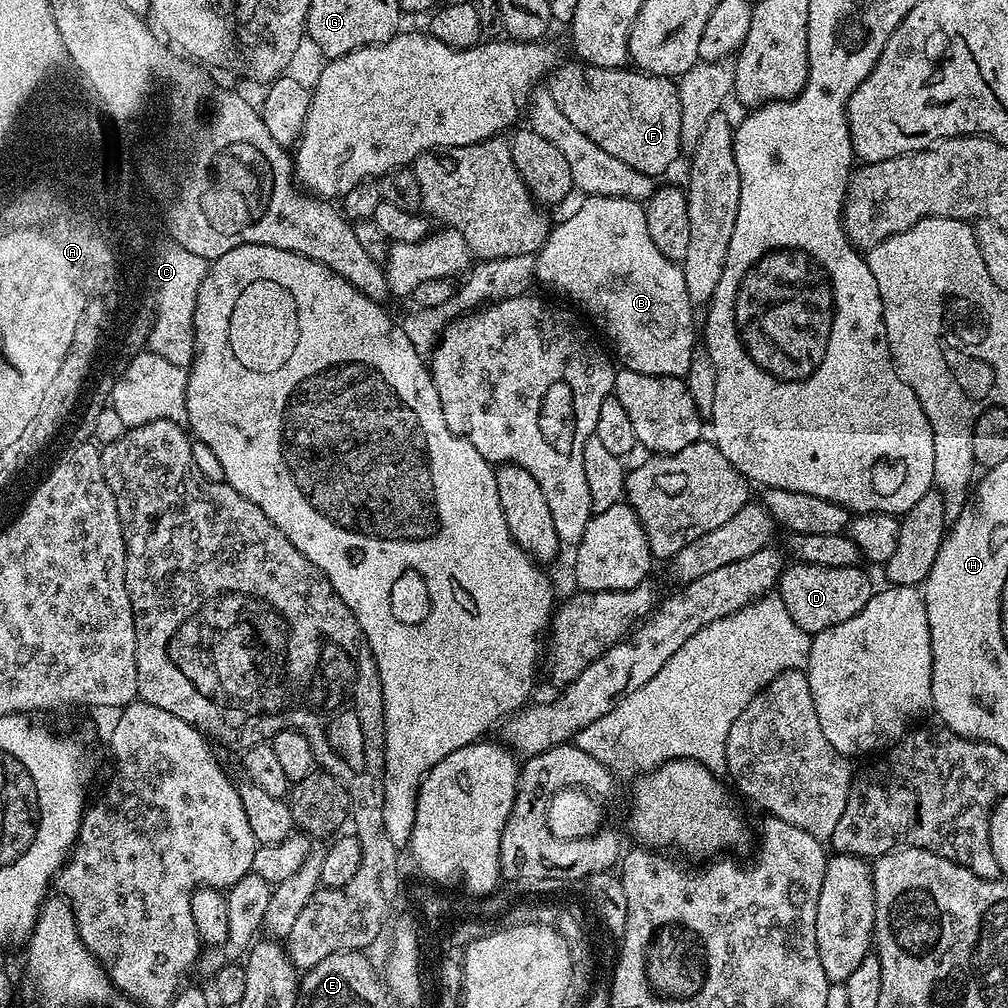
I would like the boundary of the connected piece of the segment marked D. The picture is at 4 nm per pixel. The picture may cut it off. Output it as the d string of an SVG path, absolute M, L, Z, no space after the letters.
M792 562L780 575L778 595L786 606L786 614L794 618L794 622L803 632L815 634L822 630L830 630L830 626L838 626L838 622L846 622L846 618L854 618L866 602L870 602L874 585L868 581L863 567L857 566L818 566L803 562Z

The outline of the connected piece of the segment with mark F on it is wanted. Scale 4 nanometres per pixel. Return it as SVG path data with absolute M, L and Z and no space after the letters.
M575 62L576 64L564 64L560 69L557 67L555 71L547 77L546 87L551 92L554 102L563 110L566 118L578 126L578 130L582 130L582 134L586 134L586 138L590 138L590 142L602 146L602 150L606 150L606 154L614 154L614 158L622 158L622 162L626 162L628 166L634 166L634 170L642 170L647 176L653 178L659 177L659 172L664 172L676 160L676 155L682 152L680 143L680 90L679 87L667 76L654 76L639 70L631 70L627 67L623 68L599 68L593 64L585 64L583 62Z

